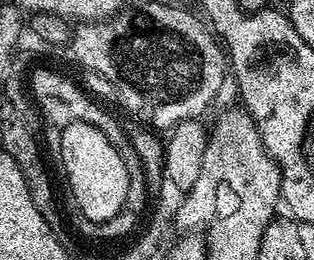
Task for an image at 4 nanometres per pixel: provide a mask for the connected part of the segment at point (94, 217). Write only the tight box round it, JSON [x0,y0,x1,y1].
[60,122,128,222]

